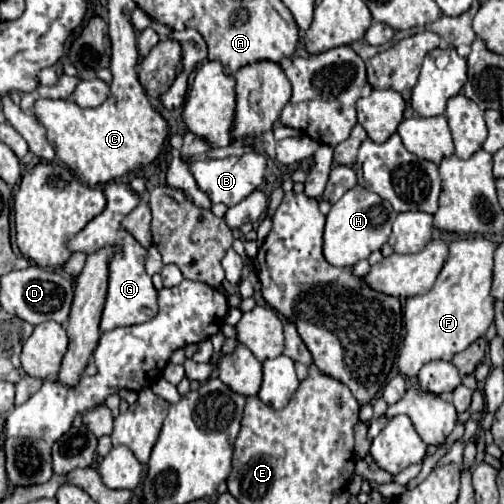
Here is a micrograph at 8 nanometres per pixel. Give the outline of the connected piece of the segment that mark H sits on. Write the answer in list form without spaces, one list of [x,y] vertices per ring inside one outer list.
[[[355,186],[349,192],[341,196],[339,202],[331,206],[331,212],[327,214],[327,224],[325,224],[325,234],[323,234],[323,256],[329,264],[337,268],[347,268],[357,264],[359,260],[369,258],[371,252],[379,250],[389,234],[391,226],[395,222],[395,210],[391,204],[377,194],[369,192],[363,186]]]

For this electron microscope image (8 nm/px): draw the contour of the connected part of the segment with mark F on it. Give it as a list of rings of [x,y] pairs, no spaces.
[[[463,238],[455,240],[449,246],[449,258],[443,264],[433,288],[423,296],[407,298],[403,308],[404,328],[407,330],[403,340],[403,350],[399,354],[399,374],[415,378],[423,364],[431,360],[451,360],[457,352],[465,350],[471,342],[481,338],[489,324],[493,322],[493,298],[489,296],[491,276],[493,276],[493,252],[497,244],[485,238]]]

